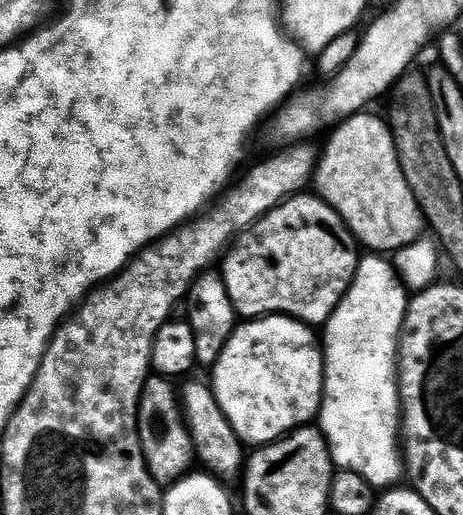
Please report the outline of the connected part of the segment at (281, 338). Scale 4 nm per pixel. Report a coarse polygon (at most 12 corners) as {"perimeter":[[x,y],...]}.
{"perimeter":[[292,317],[237,324],[210,388],[248,447],[317,420],[324,351]]}

